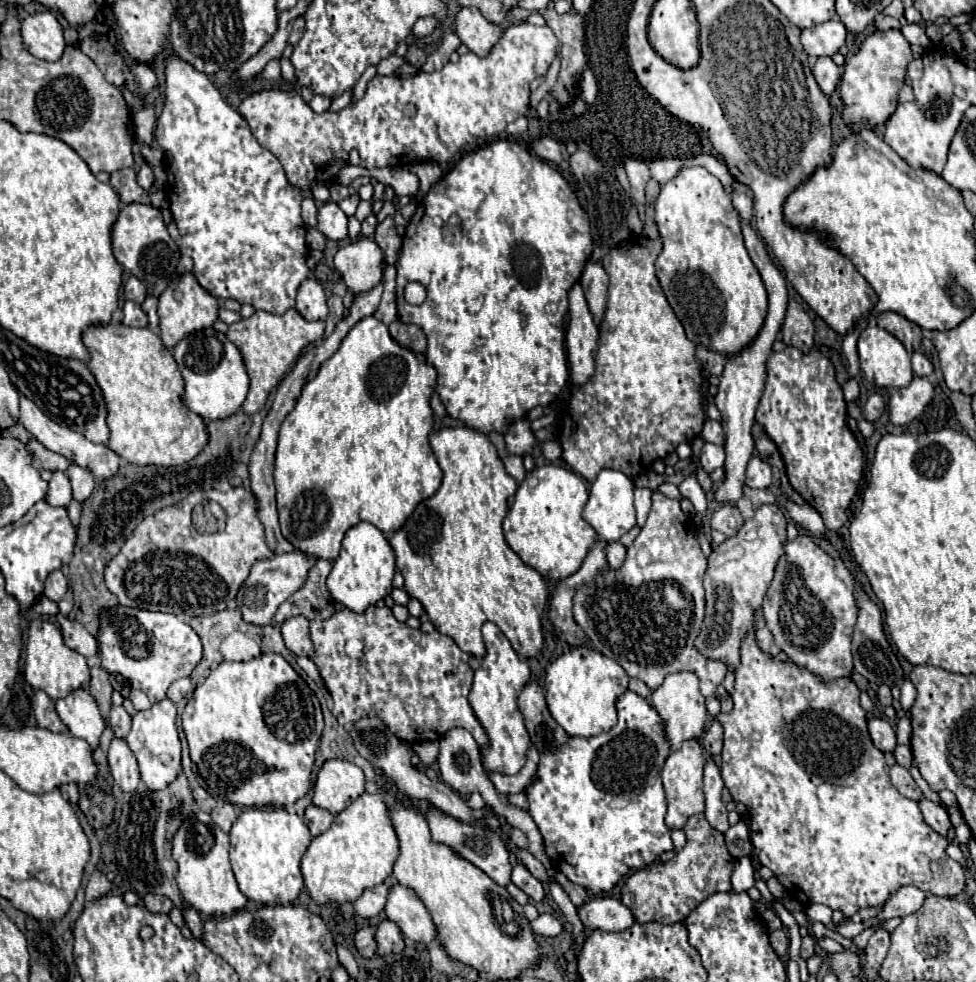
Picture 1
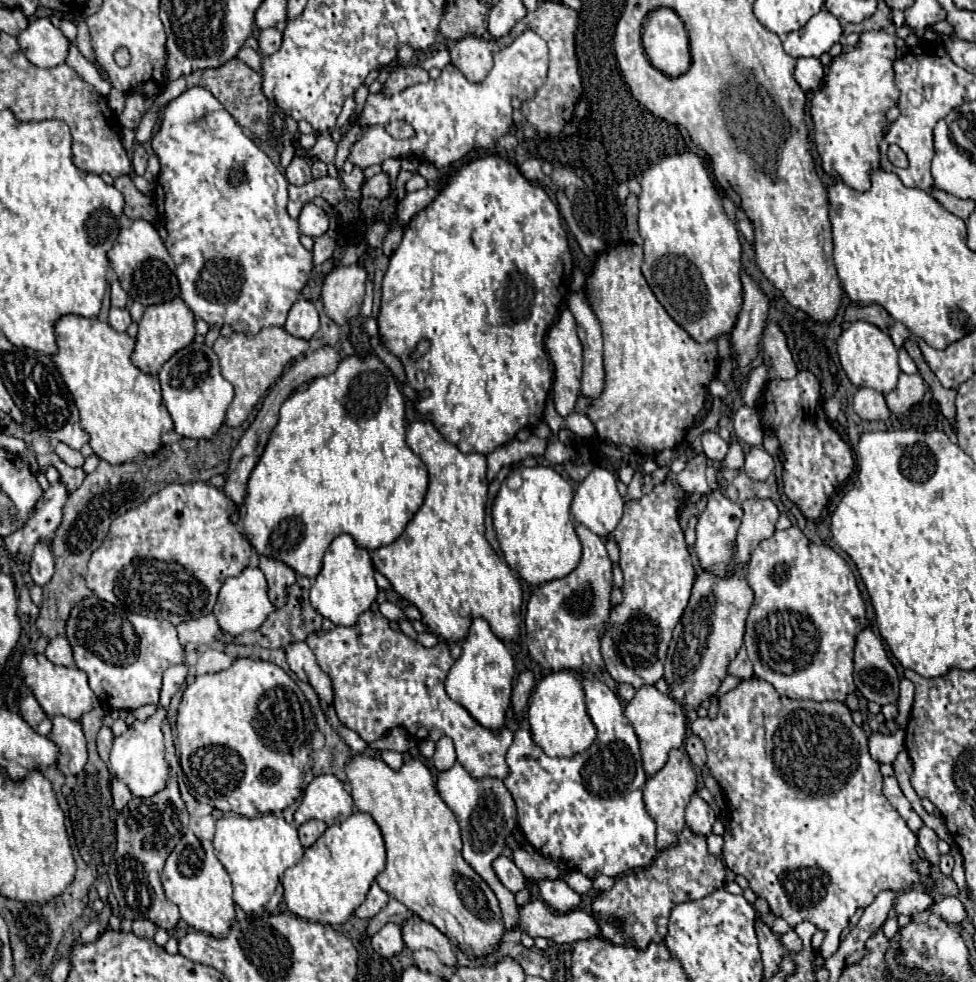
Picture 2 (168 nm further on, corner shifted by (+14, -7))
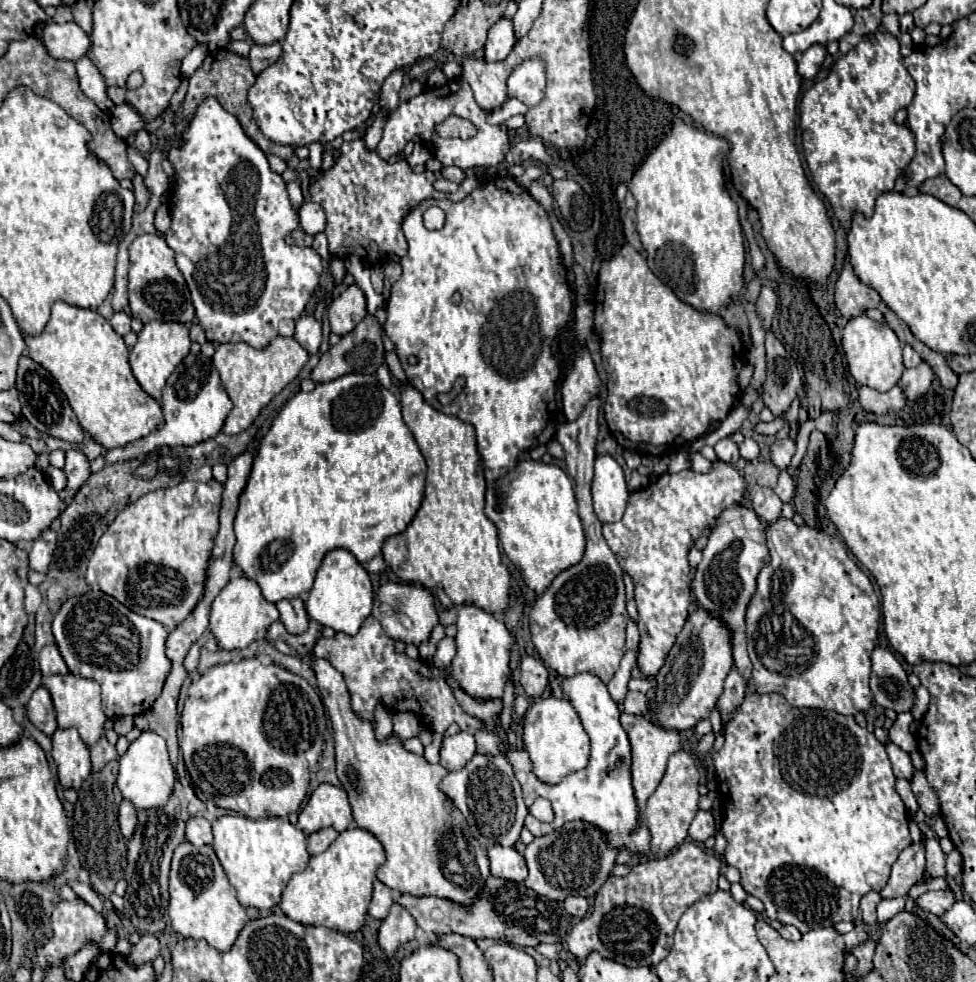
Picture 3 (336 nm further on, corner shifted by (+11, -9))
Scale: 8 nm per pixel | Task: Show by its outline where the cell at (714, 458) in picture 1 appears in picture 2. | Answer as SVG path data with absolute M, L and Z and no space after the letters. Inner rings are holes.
M701 454L693 456L683 472L667 476L667 480L675 484L657 484L639 500L627 500L617 530L607 534L615 536L621 550L625 590L623 604L611 610L609 628L601 640L601 652L607 672L619 684L627 682L641 688L663 678L663 660L667 656L671 632L687 606L695 580L691 556L679 526L679 510L697 504L711 492L705 470L705 458Z

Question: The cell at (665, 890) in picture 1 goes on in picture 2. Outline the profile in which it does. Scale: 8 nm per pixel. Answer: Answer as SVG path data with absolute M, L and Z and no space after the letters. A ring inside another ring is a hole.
M685 828L677 842L661 850L655 860L635 872L617 878L611 890L603 890L593 898L591 914L597 918L597 938L609 940L617 946L635 946L645 950L649 942L663 942L667 934L667 920L675 904L705 898L707 894L723 888L725 864L719 856L707 852L705 836L693 834Z

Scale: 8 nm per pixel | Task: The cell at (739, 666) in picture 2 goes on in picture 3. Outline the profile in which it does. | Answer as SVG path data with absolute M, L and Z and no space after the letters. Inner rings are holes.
M732 668L724 682L724 692L718 700L722 720L728 720L728 716L732 716L732 710L736 708L736 704L740 704L740 700L744 700L744 694L746 694L746 680L742 678L738 668Z

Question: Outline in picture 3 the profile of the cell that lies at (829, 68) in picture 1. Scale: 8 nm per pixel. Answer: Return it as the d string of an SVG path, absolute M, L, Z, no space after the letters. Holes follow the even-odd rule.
M812 46L812 48L808 48L808 52L804 52L798 58L798 74L802 78L806 78L806 80L816 78L816 74L820 72L820 66L824 62L824 56L826 56L826 48L824 46Z

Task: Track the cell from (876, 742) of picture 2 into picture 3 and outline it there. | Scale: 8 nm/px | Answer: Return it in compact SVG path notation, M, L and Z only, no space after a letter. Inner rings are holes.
M888 742L886 744L886 752L888 752L888 758L892 762L892 770L894 770L894 776L896 778L906 778L910 780L912 778L912 772L914 772L914 766L910 762L910 756L900 748L896 746L894 742Z

